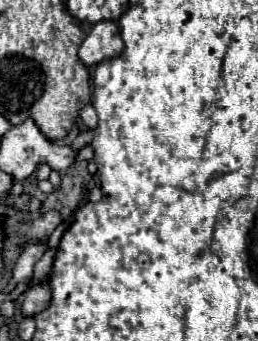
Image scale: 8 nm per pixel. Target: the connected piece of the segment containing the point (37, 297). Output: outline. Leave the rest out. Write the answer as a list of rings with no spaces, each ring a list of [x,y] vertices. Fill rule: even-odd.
[[[42,281],[34,287],[30,287],[26,293],[24,293],[24,301],[22,301],[22,313],[24,317],[34,317],[38,315],[40,311],[44,311],[50,303],[50,285],[48,281]]]

